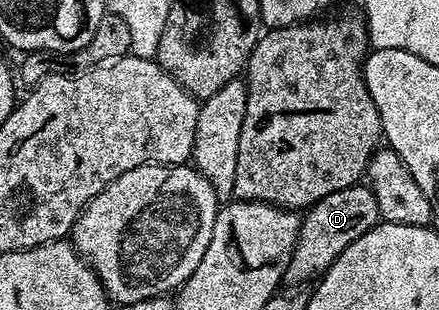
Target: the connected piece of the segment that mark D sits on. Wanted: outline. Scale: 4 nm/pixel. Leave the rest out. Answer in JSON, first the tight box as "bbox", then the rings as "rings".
{"bbox":[285,183,380,287],"rings":[[[366,183],[349,185],[340,191],[332,191],[332,195],[324,195],[324,199],[320,199],[301,214],[301,219],[298,242],[292,251],[285,276],[285,280],[294,287],[305,286],[325,273],[344,251],[344,247],[360,239],[360,235],[367,233],[380,221],[376,195]]]}

